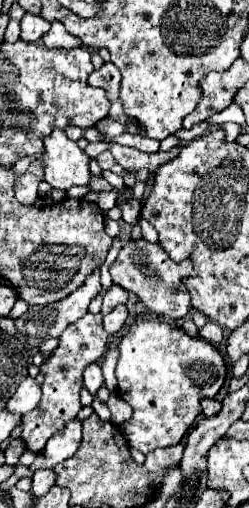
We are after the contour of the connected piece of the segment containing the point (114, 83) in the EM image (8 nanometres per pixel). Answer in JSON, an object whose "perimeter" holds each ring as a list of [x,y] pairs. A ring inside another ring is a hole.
{"perimeter":[[[105,62],[101,68],[95,69],[88,77],[88,84],[106,90],[110,102],[119,97],[121,73],[112,62]]]}

